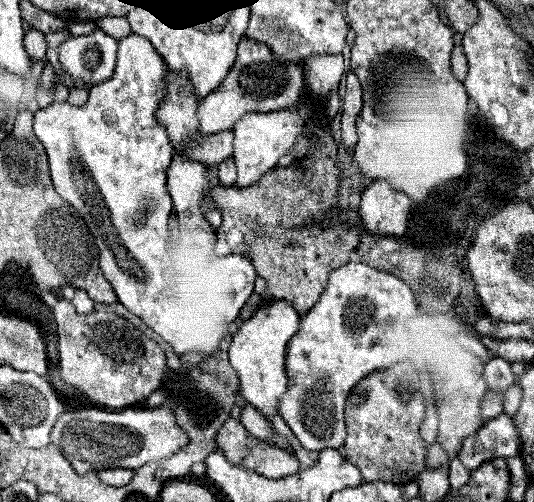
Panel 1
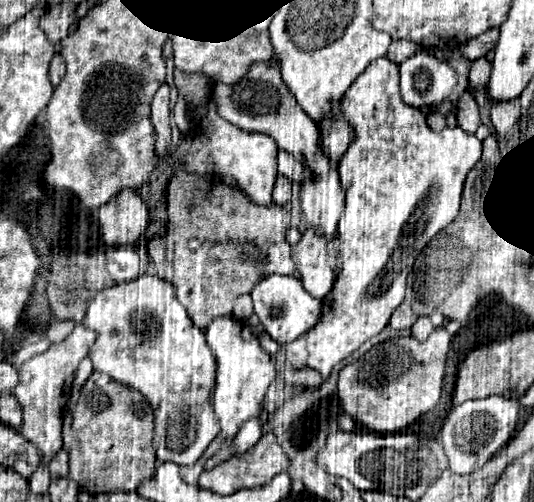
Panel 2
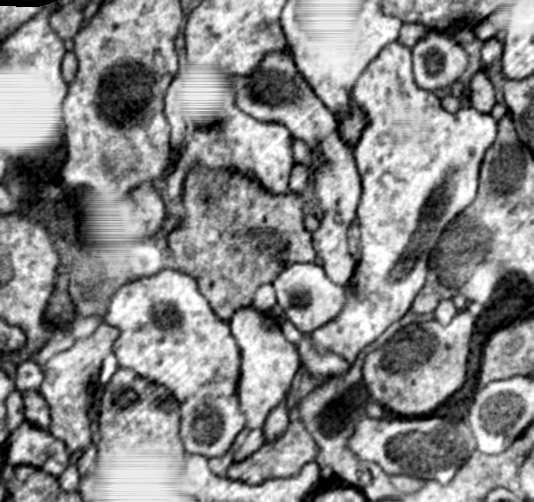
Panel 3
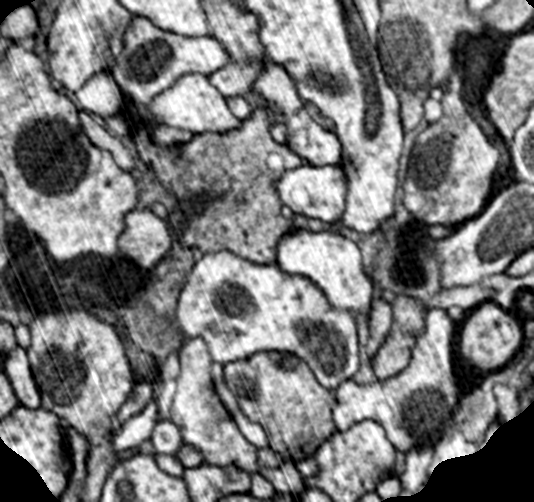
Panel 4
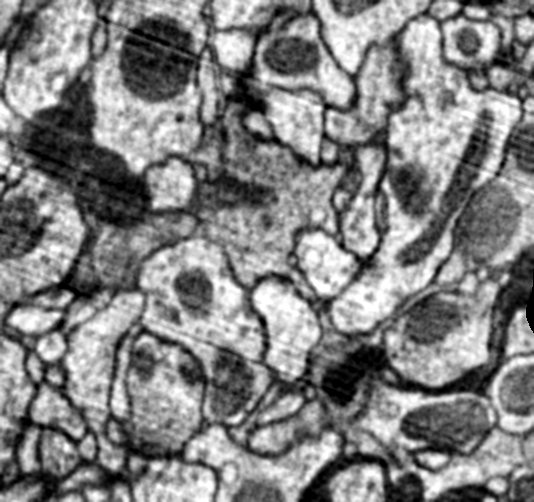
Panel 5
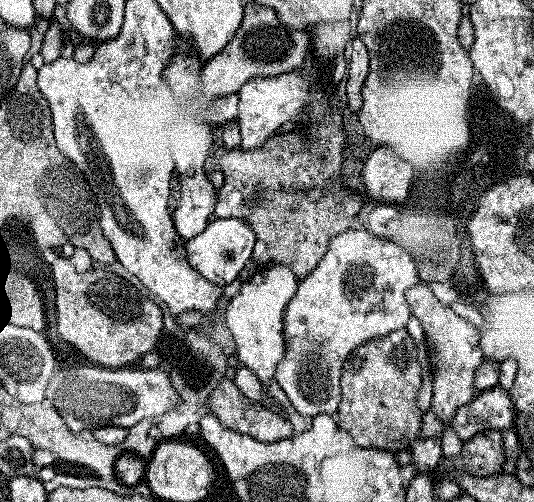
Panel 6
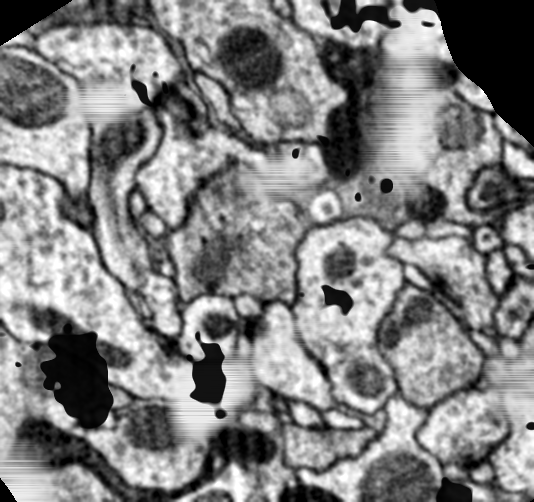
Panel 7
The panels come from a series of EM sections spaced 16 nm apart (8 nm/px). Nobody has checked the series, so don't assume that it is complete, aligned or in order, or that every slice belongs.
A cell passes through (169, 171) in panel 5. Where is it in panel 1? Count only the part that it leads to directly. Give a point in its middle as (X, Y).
(383, 211)

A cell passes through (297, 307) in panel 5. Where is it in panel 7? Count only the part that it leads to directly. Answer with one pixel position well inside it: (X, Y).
(279, 363)

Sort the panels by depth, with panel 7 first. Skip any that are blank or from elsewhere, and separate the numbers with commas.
7, 3, 2, 6, 1, 4, 5

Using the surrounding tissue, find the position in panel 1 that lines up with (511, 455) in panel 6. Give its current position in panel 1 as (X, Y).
(518, 483)

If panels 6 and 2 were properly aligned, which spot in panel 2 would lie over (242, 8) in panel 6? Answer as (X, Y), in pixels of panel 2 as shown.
(281, 64)

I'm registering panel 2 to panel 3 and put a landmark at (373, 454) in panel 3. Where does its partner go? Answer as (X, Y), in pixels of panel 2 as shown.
(345, 468)

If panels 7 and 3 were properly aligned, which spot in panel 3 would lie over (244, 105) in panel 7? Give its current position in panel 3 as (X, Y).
(156, 129)

